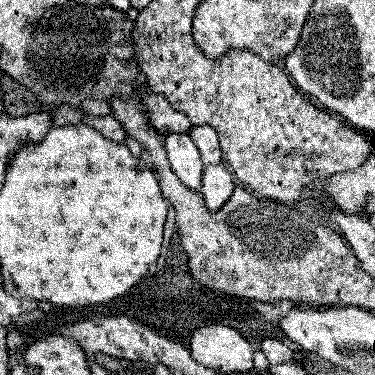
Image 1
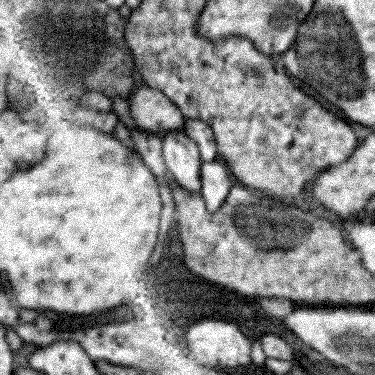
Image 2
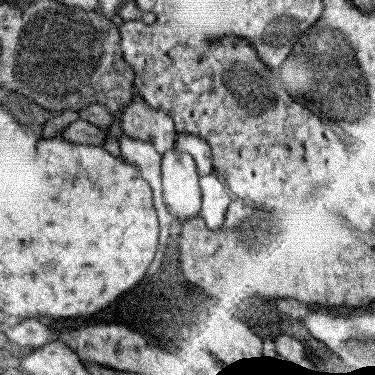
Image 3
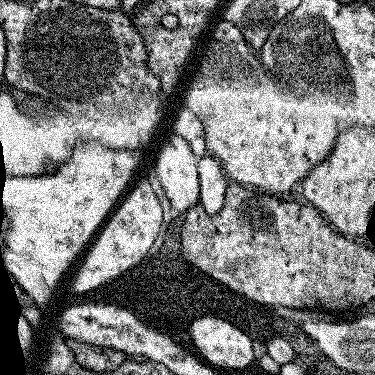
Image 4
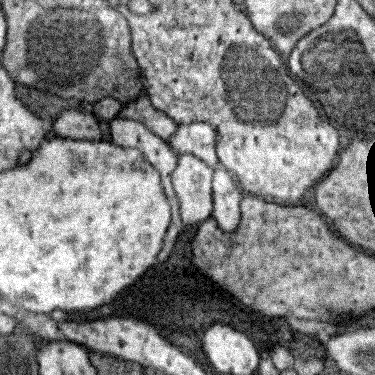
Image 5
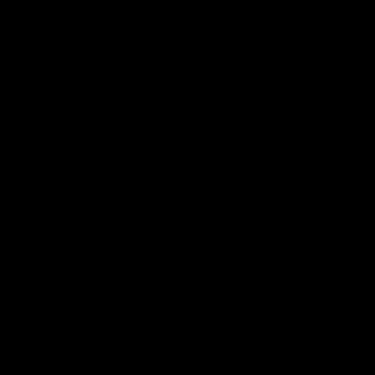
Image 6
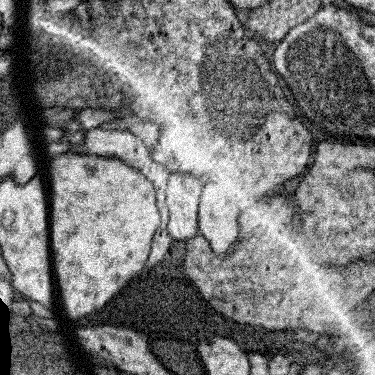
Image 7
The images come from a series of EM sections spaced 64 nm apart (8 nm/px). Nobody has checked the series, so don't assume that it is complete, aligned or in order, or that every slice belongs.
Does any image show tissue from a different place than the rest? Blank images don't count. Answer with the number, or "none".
none

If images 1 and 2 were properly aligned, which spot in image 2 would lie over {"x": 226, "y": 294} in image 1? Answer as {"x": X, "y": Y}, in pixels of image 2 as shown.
{"x": 222, "y": 288}

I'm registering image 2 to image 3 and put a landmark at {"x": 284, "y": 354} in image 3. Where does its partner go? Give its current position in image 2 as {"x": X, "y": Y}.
{"x": 273, "y": 355}

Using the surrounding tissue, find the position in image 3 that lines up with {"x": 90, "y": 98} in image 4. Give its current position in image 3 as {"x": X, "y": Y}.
{"x": 72, "y": 93}

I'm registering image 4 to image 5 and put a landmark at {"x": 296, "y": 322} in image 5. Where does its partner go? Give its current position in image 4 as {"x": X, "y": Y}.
{"x": 291, "y": 315}

